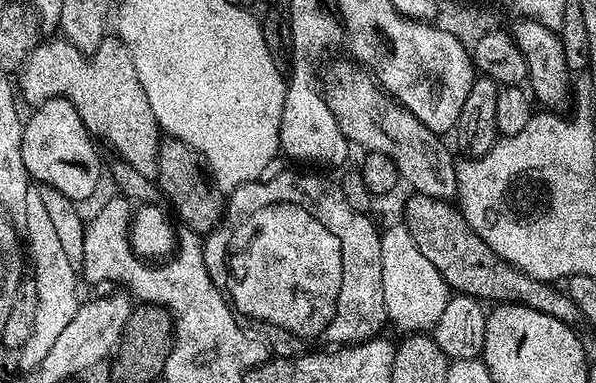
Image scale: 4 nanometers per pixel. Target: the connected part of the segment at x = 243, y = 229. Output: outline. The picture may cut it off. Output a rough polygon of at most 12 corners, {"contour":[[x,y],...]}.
{"contour":[[341,185],[229,191],[206,274],[243,319],[341,348],[388,319]]}

